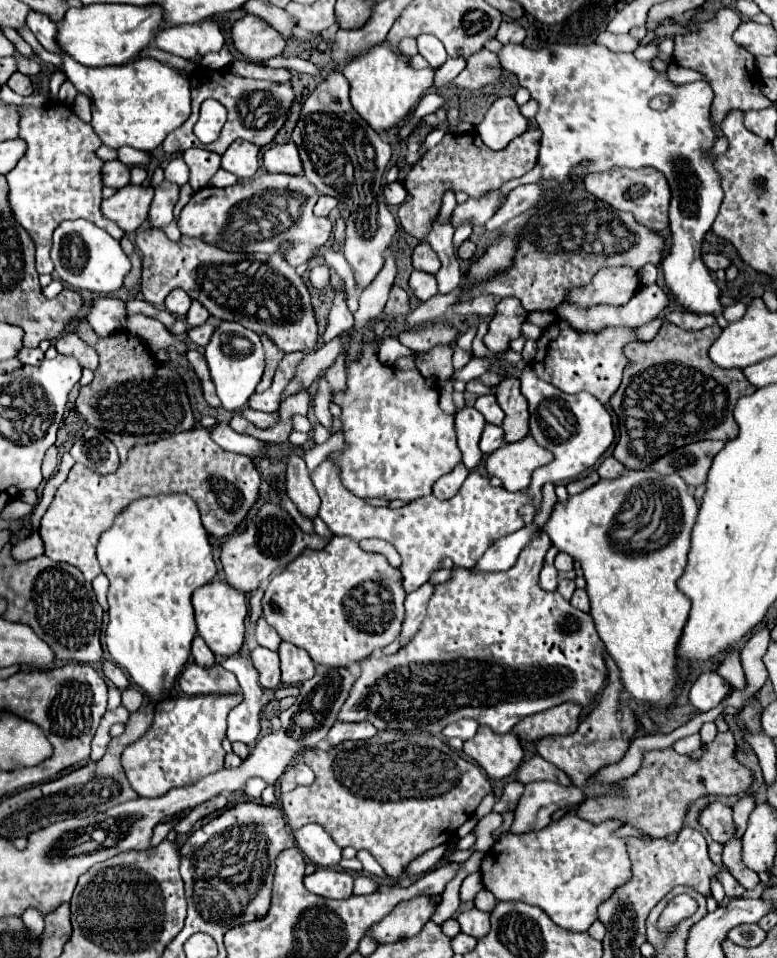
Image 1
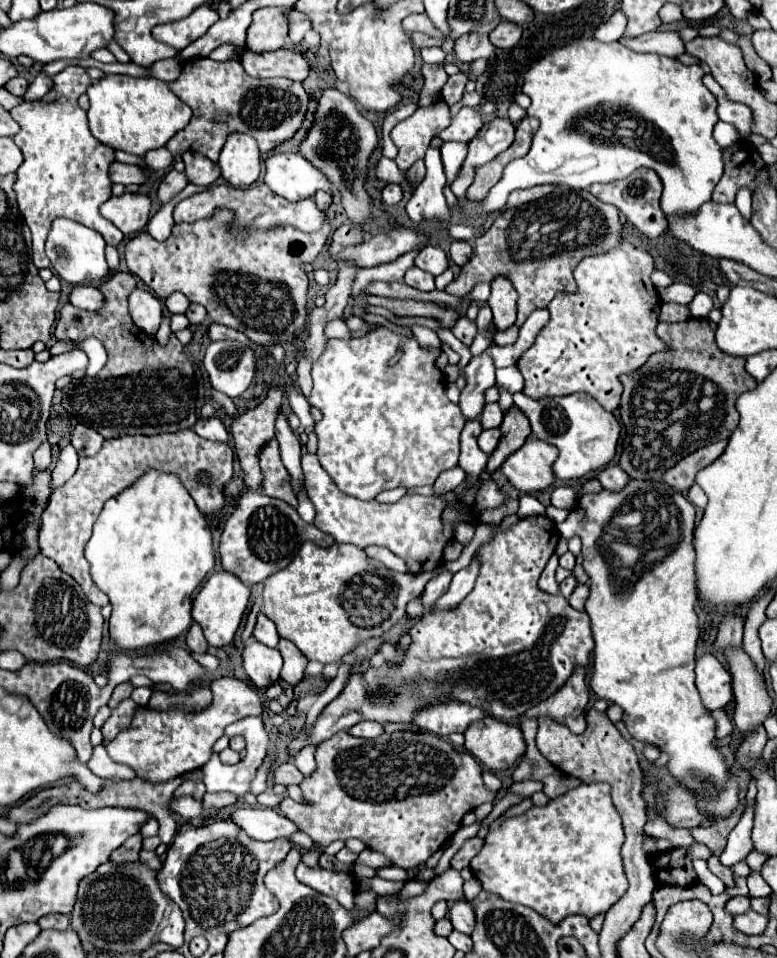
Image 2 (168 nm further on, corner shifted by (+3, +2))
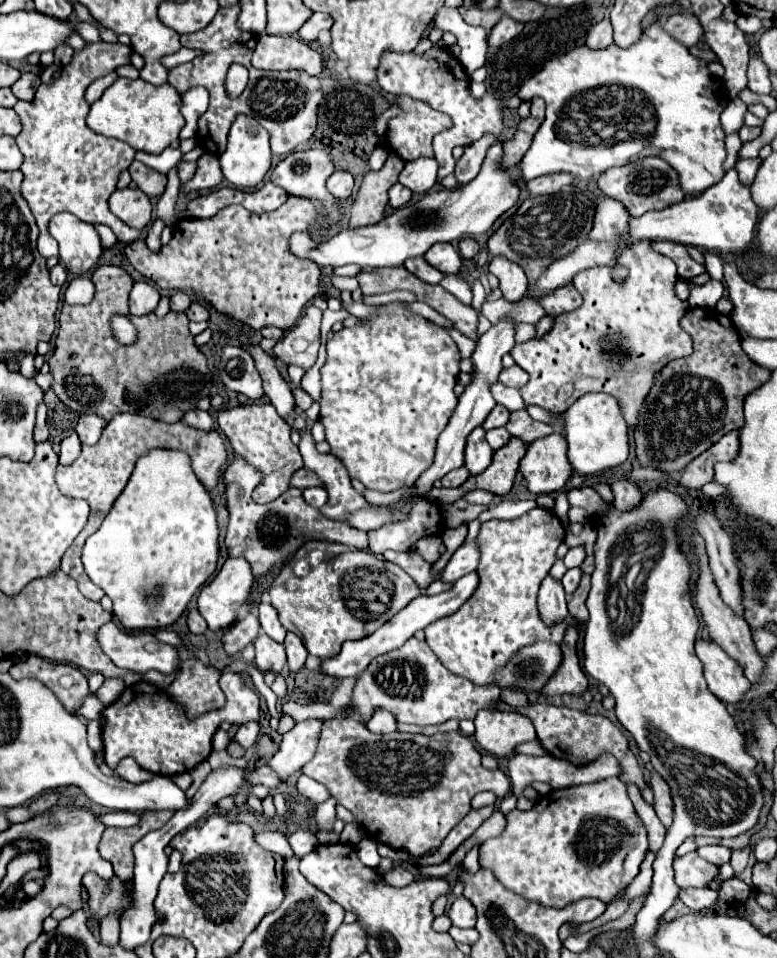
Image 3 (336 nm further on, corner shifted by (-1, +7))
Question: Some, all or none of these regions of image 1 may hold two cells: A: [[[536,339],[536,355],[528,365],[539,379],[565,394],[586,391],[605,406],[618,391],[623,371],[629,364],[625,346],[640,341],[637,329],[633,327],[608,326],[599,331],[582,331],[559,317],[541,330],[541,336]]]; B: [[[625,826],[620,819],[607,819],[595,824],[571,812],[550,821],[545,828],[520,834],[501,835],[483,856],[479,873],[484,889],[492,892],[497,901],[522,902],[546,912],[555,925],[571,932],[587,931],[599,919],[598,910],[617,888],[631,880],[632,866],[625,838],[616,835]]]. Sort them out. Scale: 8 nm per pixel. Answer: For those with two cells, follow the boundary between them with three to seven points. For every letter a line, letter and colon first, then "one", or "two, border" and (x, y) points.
A: one
B: one

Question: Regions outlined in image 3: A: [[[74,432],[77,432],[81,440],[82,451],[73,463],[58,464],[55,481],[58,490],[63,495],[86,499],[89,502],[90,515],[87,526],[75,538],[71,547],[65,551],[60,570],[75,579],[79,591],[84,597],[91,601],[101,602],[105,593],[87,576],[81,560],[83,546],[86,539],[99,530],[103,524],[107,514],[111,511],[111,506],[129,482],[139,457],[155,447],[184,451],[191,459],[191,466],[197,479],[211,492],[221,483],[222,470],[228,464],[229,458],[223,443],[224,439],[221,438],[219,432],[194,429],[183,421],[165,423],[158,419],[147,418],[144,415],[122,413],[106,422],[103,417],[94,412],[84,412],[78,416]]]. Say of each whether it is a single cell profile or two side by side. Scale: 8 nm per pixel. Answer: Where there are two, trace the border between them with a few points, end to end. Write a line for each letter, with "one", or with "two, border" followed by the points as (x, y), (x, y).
A: two, border (107, 422), (102, 428), (99, 438), (93, 444), (82, 444)

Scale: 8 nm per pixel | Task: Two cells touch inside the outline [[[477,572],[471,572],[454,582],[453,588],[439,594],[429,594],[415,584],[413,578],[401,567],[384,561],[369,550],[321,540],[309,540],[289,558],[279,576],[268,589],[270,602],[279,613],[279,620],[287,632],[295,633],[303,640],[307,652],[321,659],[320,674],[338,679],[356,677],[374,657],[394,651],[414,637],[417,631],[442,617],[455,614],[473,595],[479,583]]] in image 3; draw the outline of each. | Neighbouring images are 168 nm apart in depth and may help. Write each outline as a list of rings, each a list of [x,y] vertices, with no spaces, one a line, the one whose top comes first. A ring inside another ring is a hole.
[[[309,540],[282,565],[282,571],[267,593],[287,632],[299,636],[307,652],[323,660],[337,655],[346,641],[357,641],[375,633],[413,599],[422,594],[427,595],[429,591],[418,587],[401,567],[384,561],[382,556],[377,556],[369,550],[329,541]]]
[[[471,572],[455,581],[451,590],[439,594],[419,595],[419,597],[416,597],[416,599],[408,603],[403,610],[398,611],[398,614],[393,615],[389,621],[386,621],[375,633],[364,639],[346,641],[343,643],[337,655],[321,661],[319,673],[322,674],[322,676],[332,675],[338,679],[338,681],[347,679],[348,677],[358,676],[364,669],[367,669],[367,666],[374,657],[383,655],[383,653],[387,653],[388,651],[394,651],[398,647],[401,647],[401,645],[404,645],[408,639],[414,637],[413,635],[415,635],[417,631],[426,629],[429,624],[435,620],[455,614],[456,611],[462,607],[463,603],[473,595],[479,581],[478,573]]]

